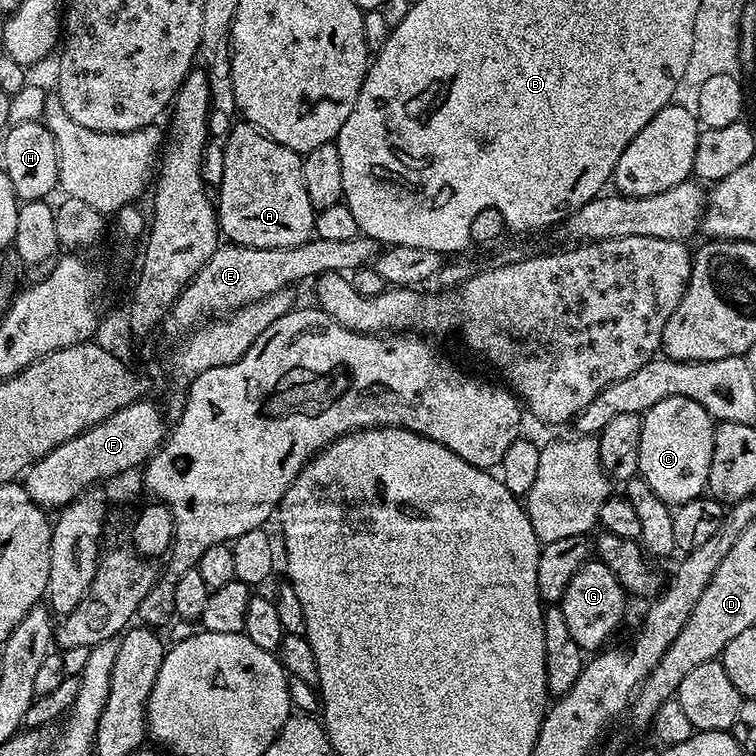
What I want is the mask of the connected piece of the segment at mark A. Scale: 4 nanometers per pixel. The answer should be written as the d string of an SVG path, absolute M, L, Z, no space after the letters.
M247 122L233 123L224 147L226 166L218 186L220 231L243 248L289 248L313 239L318 209L306 194L301 153L290 150Z

